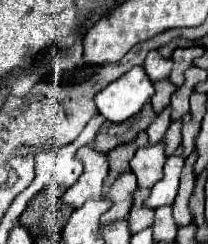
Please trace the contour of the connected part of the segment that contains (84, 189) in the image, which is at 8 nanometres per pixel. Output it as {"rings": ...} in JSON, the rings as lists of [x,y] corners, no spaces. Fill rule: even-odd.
{"rings":[[[90,145],[78,149],[78,161],[84,165],[80,179],[64,193],[64,203],[72,209],[82,207],[88,199],[102,197],[102,183],[108,175],[108,161],[104,153],[96,153]]]}

